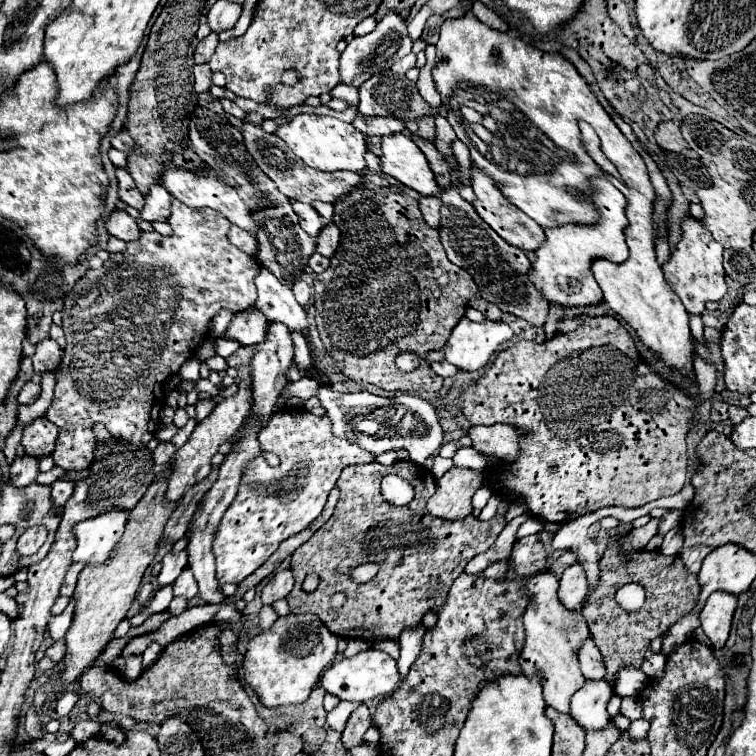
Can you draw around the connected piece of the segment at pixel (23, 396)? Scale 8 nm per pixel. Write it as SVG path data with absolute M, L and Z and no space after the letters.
M27 381L23 385L23 389L19 391L19 403L33 403L37 397L41 395L41 383L35 383L35 381Z

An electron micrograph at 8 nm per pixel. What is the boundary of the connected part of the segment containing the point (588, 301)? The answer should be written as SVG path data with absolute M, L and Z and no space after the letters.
M595 179L595 193L593 203L599 209L599 221L595 225L563 225L545 231L543 245L533 251L531 263L531 277L537 281L543 297L551 303L559 303L563 307L585 307L603 301L601 289L591 273L591 259L603 257L615 263L627 259L627 245L623 237L623 227L627 225L625 217L625 197L617 191L609 181Z

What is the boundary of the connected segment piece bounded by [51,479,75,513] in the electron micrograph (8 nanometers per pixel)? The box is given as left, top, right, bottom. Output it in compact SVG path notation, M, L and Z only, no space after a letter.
M65 479L55 481L55 483L51 485L51 499L53 499L53 503L57 505L57 513L63 511L63 505L65 505L67 497L73 493L73 485L75 485L73 481L65 481Z

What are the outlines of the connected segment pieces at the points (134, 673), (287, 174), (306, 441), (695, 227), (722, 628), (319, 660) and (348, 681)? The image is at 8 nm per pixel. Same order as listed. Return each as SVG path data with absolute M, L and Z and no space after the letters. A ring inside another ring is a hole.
M129 656L127 658L125 669L123 670L123 675L127 680L133 681L142 673L142 667L143 665L141 656Z
M241 119L241 133L243 133L243 143L247 147L247 153L253 157L255 165L259 165L259 169L275 183L275 187L295 199L295 201L303 201L303 203L311 203L315 199L319 201L327 201L333 203L335 199L347 195L355 185L361 183L359 175L353 171L319 171L319 169L311 169L307 165L303 165L303 161L299 161L299 157L295 157L295 153L285 145L285 141L281 137L277 137L275 133L267 133L263 131L261 125L255 125L247 119Z
M305 409L277 411L259 431L259 445L263 453L277 455L279 465L269 465L263 457L253 459L243 473L237 497L219 521L211 551L217 563L217 581L221 585L241 583L255 567L271 557L283 539L303 531L315 521L343 467L373 461L371 453L345 439L337 439L331 433L327 417L311 415Z
M685 217L681 221L681 239L671 251L667 263L663 263L663 273L689 313L701 315L707 301L717 301L727 293L725 271L721 261L723 247L711 237L711 233L707 233L707 227L703 227L701 221L697 221L695 217Z
M715 591L709 595L705 607L699 613L701 629L711 639L715 649L721 649L729 637L735 607L737 607L737 597L733 593Z
M289 613L285 617L279 617L269 631L255 635L249 641L243 661L245 681L253 687L261 703L267 707L303 703L317 683L321 671L333 661L337 641L339 637L333 635L313 613ZM293 649L305 649L305 655L297 655L299 651Z
M367 649L363 653L357 653L355 657L341 659L333 663L329 669L325 669L321 675L321 685L325 687L327 693L333 693L345 701L359 701L359 703L391 693L399 681L401 675L397 669L397 661L377 649Z

